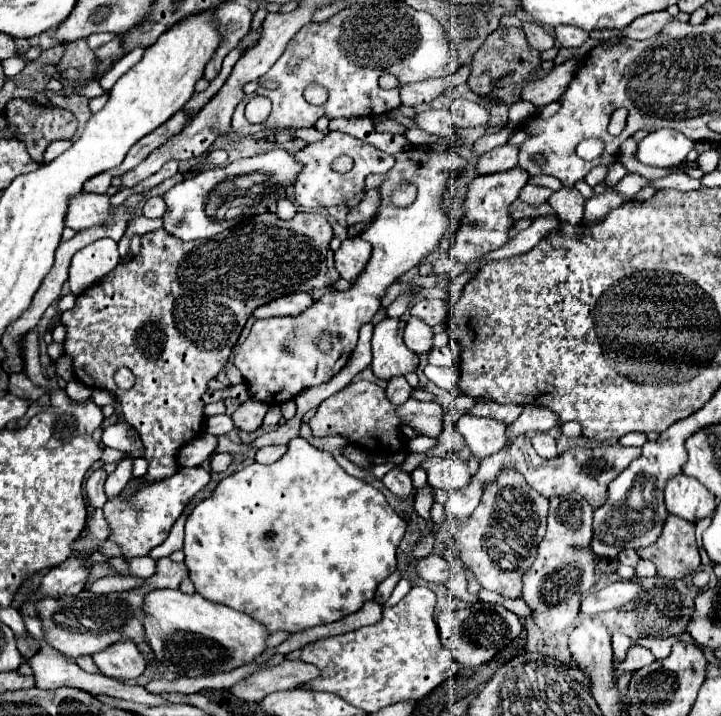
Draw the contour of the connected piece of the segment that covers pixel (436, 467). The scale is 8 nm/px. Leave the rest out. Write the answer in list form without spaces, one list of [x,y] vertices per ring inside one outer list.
[[[456,455],[450,459],[442,457],[426,457],[420,467],[424,467],[427,473],[428,485],[436,489],[446,489],[446,491],[456,491],[460,487],[468,485],[470,473],[468,473],[468,461],[470,455]]]

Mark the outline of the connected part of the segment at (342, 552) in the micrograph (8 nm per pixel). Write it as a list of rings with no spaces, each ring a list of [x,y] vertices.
[[[294,437],[288,443],[286,455],[280,457],[276,463],[260,465],[260,463],[254,461],[254,463],[244,465],[240,471],[224,477],[216,485],[216,489],[214,489],[210,499],[204,499],[202,503],[196,505],[196,509],[190,513],[190,517],[186,521],[186,539],[184,539],[186,561],[184,563],[188,567],[188,573],[190,573],[190,579],[192,579],[194,587],[196,587],[196,591],[202,597],[206,597],[208,601],[222,603],[222,605],[228,605],[228,607],[232,607],[236,611],[242,611],[242,613],[250,615],[252,619],[260,621],[268,629],[268,633],[276,633],[276,631],[298,633],[302,629],[310,629],[310,627],[340,621],[342,617],[360,611],[364,601],[374,599],[376,587],[388,575],[392,575],[396,571],[396,549],[398,549],[398,543],[402,541],[404,533],[406,533],[406,521],[388,505],[388,501],[382,495],[382,491],[378,491],[376,487],[368,485],[362,479],[356,479],[356,477],[348,475],[336,463],[336,459],[330,453],[312,447],[302,437]]]

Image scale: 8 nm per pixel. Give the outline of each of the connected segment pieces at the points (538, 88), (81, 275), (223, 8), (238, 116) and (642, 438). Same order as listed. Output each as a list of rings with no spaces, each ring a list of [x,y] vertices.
[[[568,59],[566,63],[554,67],[542,79],[532,79],[522,87],[520,97],[534,103],[536,107],[544,107],[552,101],[558,101],[560,95],[566,91],[568,83],[576,73],[576,59]]]
[[[98,239],[88,247],[80,249],[70,265],[68,285],[74,295],[80,295],[92,283],[106,277],[120,261],[116,241],[112,239]]]
[[[222,3],[216,11],[216,17],[220,21],[220,33],[222,33],[222,43],[212,55],[212,59],[206,65],[204,79],[212,81],[222,67],[222,59],[240,43],[240,39],[250,31],[252,23],[252,11],[240,3]]]
[[[246,95],[246,97],[242,99],[242,103],[236,107],[236,113],[234,113],[234,117],[232,117],[232,131],[234,131],[238,137],[246,137],[246,135],[252,135],[252,133],[256,133],[256,131],[262,129],[262,125],[252,125],[252,123],[248,123],[246,117],[244,117],[244,107],[246,107],[246,103],[248,103],[250,99],[252,99],[252,95]]]
[[[630,433],[630,435],[624,435],[622,439],[620,439],[620,445],[632,445],[632,447],[642,447],[644,443],[646,443],[648,439],[646,439],[646,435],[644,433]]]

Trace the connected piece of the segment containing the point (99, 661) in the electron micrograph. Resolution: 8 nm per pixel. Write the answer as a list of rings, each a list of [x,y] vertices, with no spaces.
[[[128,639],[96,653],[94,663],[102,671],[102,675],[118,679],[118,681],[136,679],[146,669],[146,661],[144,661],[140,649],[136,647],[134,641],[128,641]]]

